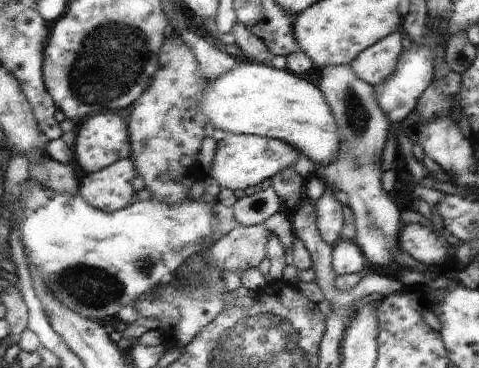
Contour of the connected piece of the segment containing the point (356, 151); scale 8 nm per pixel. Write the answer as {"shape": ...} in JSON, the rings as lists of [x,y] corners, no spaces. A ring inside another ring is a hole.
{"shape":[[[349,65],[327,67],[323,73],[320,92],[325,96],[334,124],[338,126],[338,138],[342,141],[340,148],[344,151],[327,165],[315,164],[313,175],[325,183],[327,190],[347,194],[348,206],[355,217],[354,243],[370,266],[389,266],[399,248],[398,236],[403,226],[400,210],[382,186],[382,153],[391,123],[378,108],[374,87],[362,82]]]}

